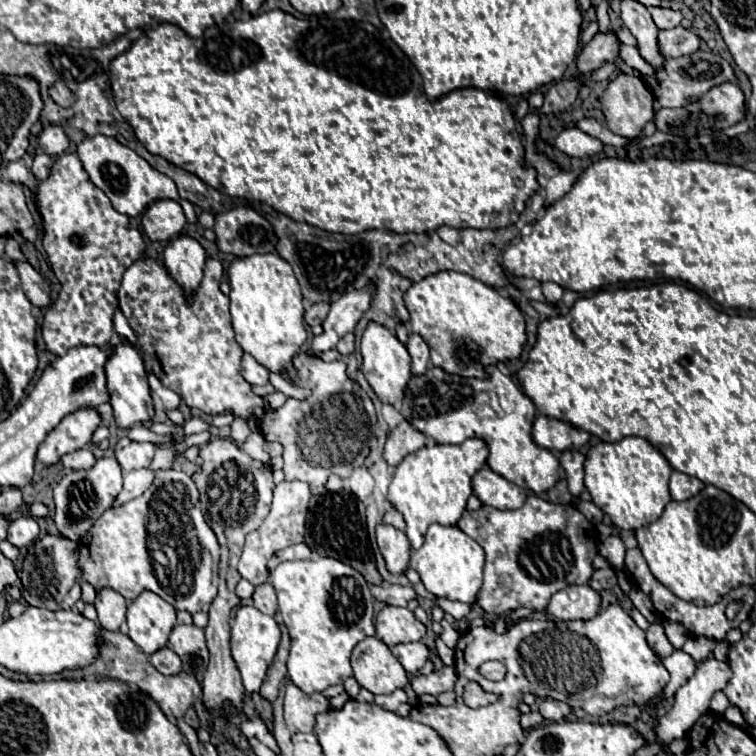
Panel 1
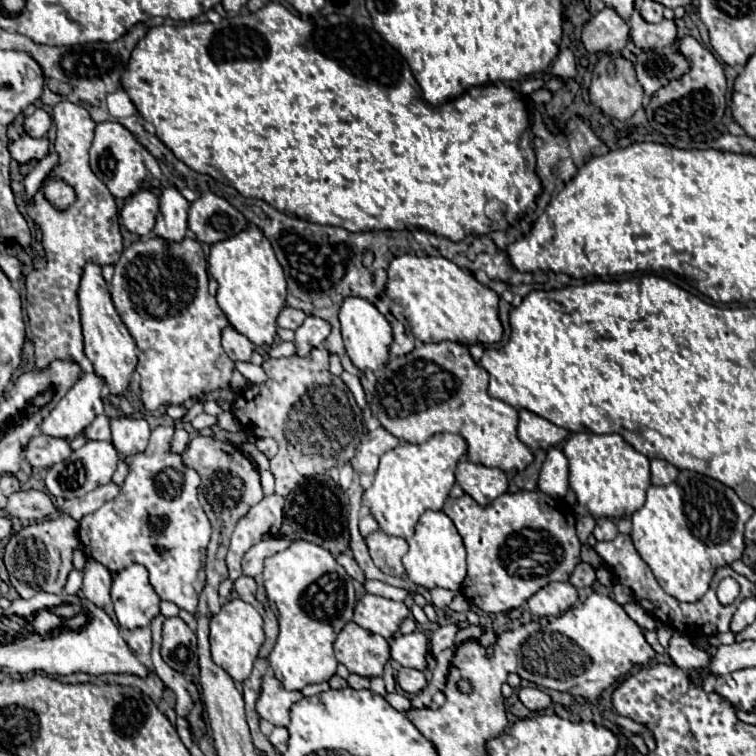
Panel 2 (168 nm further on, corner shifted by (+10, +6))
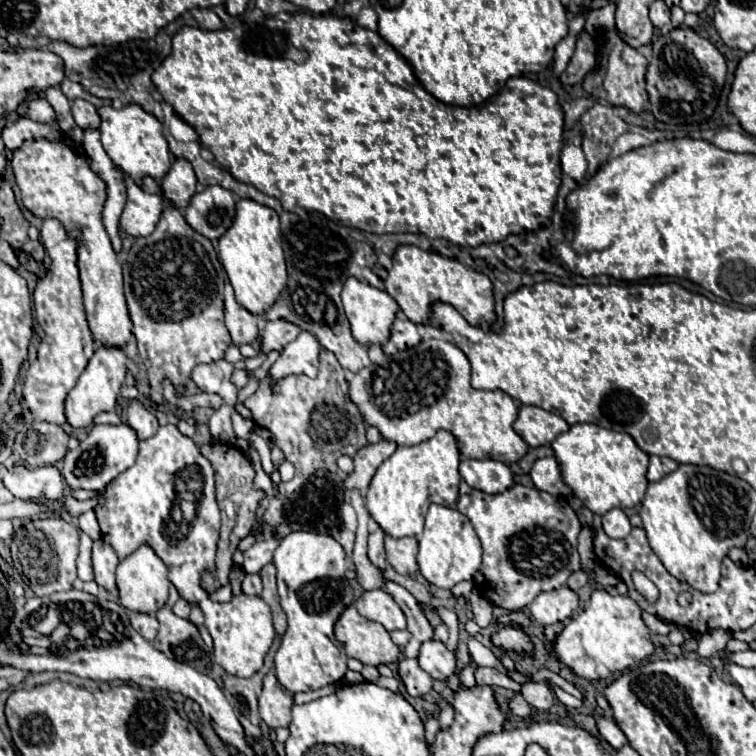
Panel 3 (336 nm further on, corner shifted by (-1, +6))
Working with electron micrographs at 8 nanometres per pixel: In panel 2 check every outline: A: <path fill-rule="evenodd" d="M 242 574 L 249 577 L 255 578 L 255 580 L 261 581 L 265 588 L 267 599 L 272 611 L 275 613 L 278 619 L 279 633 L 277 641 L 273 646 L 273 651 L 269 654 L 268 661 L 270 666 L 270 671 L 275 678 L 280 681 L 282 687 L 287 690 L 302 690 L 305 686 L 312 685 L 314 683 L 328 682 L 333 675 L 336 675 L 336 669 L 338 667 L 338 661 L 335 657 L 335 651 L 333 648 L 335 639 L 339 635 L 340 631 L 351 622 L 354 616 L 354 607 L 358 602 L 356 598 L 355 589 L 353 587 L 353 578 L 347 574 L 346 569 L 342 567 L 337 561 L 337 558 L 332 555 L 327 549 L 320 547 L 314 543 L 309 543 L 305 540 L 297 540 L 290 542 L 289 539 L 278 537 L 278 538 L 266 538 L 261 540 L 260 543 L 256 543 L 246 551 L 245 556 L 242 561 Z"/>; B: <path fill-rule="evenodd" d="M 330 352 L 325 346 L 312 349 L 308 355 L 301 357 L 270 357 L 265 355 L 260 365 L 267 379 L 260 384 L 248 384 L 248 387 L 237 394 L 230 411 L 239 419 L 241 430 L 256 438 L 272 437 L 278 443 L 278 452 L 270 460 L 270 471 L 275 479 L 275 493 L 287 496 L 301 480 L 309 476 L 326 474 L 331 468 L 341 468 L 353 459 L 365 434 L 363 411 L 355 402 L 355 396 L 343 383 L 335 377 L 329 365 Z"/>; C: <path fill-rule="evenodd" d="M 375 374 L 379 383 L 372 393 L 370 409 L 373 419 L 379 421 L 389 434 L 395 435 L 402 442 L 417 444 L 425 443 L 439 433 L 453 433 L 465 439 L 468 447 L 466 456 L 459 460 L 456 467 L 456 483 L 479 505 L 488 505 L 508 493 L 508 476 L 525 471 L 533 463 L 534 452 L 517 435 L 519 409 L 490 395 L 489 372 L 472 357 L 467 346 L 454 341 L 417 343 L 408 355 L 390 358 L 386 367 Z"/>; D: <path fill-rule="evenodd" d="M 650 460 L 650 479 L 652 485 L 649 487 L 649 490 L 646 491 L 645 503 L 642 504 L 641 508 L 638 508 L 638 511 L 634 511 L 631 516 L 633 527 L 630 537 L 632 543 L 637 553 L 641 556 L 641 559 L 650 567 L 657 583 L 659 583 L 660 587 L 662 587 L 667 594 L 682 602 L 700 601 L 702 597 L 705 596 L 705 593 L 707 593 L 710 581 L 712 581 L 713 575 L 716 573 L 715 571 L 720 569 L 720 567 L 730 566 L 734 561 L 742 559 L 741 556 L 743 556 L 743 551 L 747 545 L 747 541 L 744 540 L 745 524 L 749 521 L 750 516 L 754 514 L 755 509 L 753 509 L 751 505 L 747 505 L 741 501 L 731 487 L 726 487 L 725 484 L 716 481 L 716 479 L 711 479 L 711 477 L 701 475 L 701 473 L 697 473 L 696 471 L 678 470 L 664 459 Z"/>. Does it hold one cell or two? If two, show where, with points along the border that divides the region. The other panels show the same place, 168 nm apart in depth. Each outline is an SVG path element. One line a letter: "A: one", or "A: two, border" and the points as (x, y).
A: two, border (290, 542), (283, 550), (271, 554), (263, 562), (261, 580)
B: one
C: two, border (465, 457), (487, 466), (496, 466), (508, 475)
D: two, border (680, 470), (677, 478), (672, 482), (663, 485), (652, 484)

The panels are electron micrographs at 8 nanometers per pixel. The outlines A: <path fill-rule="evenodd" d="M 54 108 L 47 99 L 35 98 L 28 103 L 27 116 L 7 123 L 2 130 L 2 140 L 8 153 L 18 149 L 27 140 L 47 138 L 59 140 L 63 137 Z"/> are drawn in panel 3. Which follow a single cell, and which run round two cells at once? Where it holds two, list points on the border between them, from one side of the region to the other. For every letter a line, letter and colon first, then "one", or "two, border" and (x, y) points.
A: two, border (26, 116), (38, 122), (51, 122), (54, 120)

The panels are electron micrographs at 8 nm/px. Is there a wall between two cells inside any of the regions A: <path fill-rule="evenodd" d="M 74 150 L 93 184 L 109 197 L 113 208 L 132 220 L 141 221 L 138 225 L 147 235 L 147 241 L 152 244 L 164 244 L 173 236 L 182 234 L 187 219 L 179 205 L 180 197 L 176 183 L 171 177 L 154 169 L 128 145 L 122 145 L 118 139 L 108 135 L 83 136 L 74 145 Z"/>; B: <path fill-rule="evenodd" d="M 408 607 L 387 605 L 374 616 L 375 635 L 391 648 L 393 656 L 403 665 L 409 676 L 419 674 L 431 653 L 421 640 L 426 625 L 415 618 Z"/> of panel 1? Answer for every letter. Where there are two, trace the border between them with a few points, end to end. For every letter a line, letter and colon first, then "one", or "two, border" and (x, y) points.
A: two, border (178, 202), (171, 198), (155, 200), (141, 213), (138, 219)
B: two, border (420, 641), (401, 642), (391, 648)

